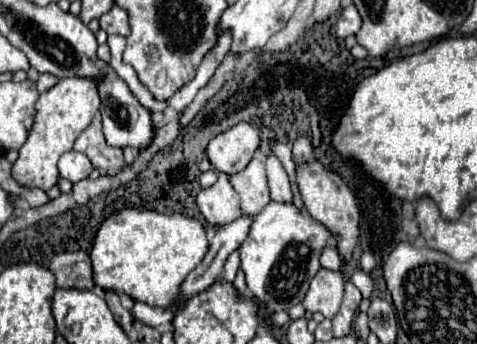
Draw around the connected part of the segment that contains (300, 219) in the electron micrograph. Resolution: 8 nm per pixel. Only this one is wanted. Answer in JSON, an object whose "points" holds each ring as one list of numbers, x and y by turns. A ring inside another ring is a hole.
{"points":[[270,202,258,216,254,216,250,234,240,246,240,268,246,274,246,282,254,298,274,312,288,310,302,302,310,280,320,270,320,254,330,240,330,230,310,214,298,210,292,202]]}

